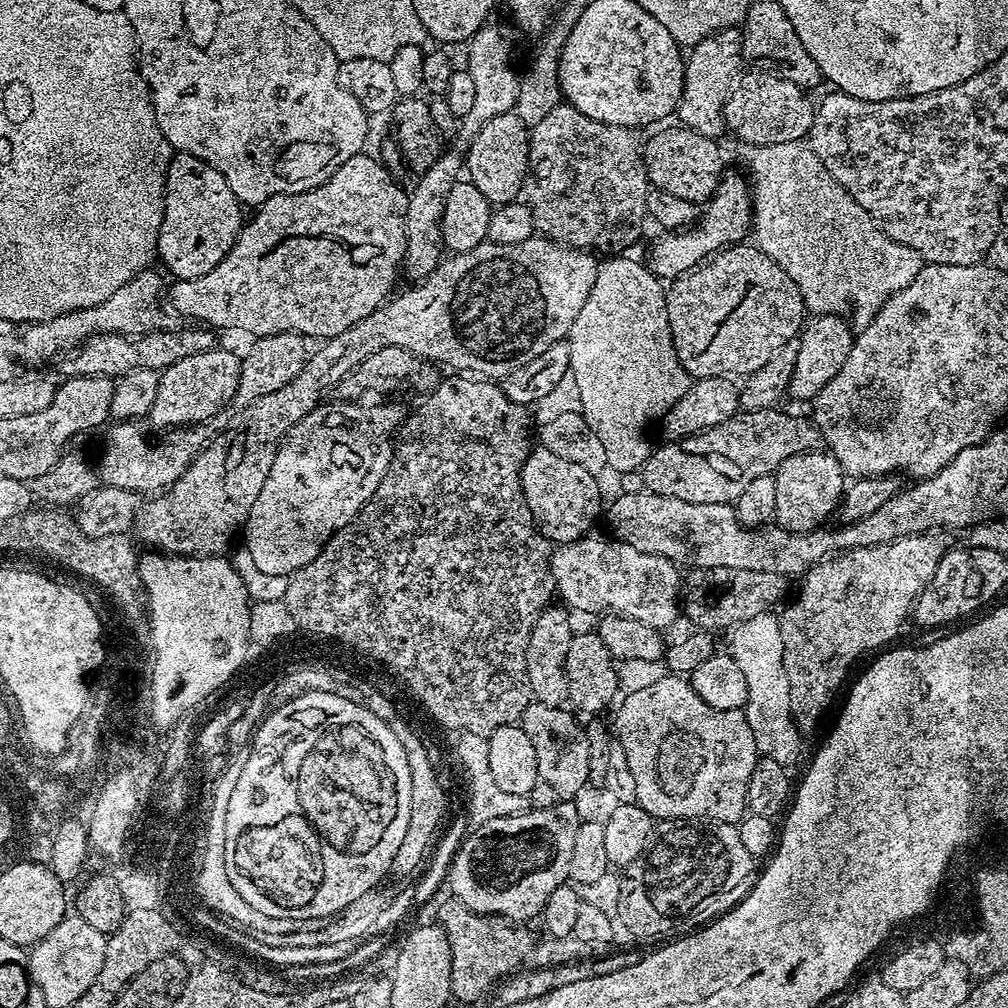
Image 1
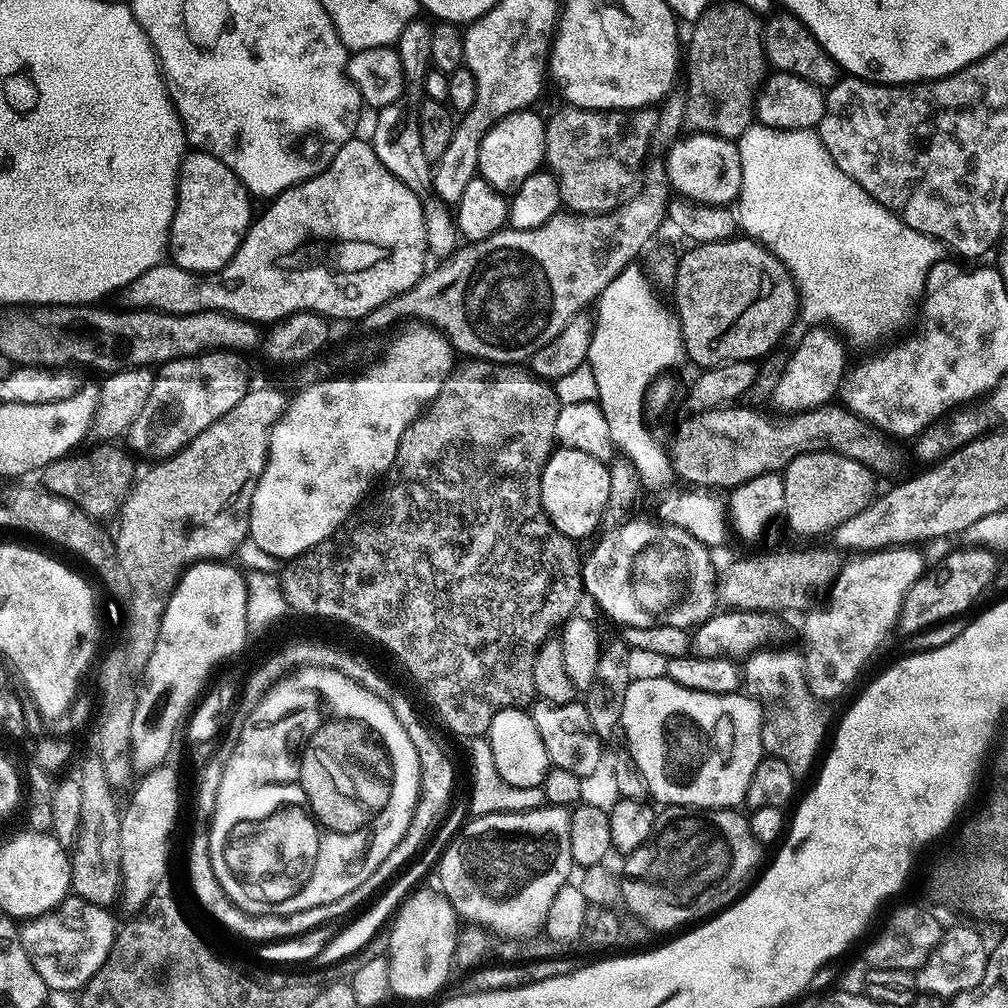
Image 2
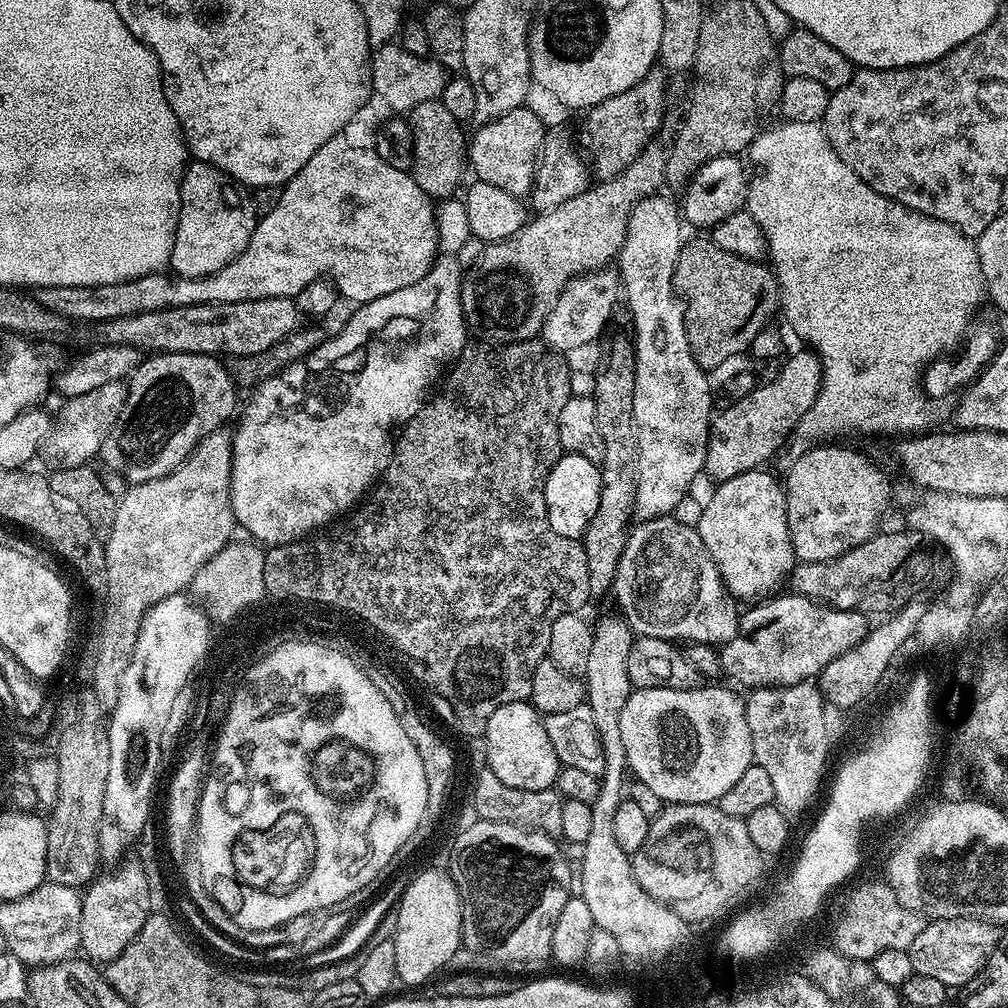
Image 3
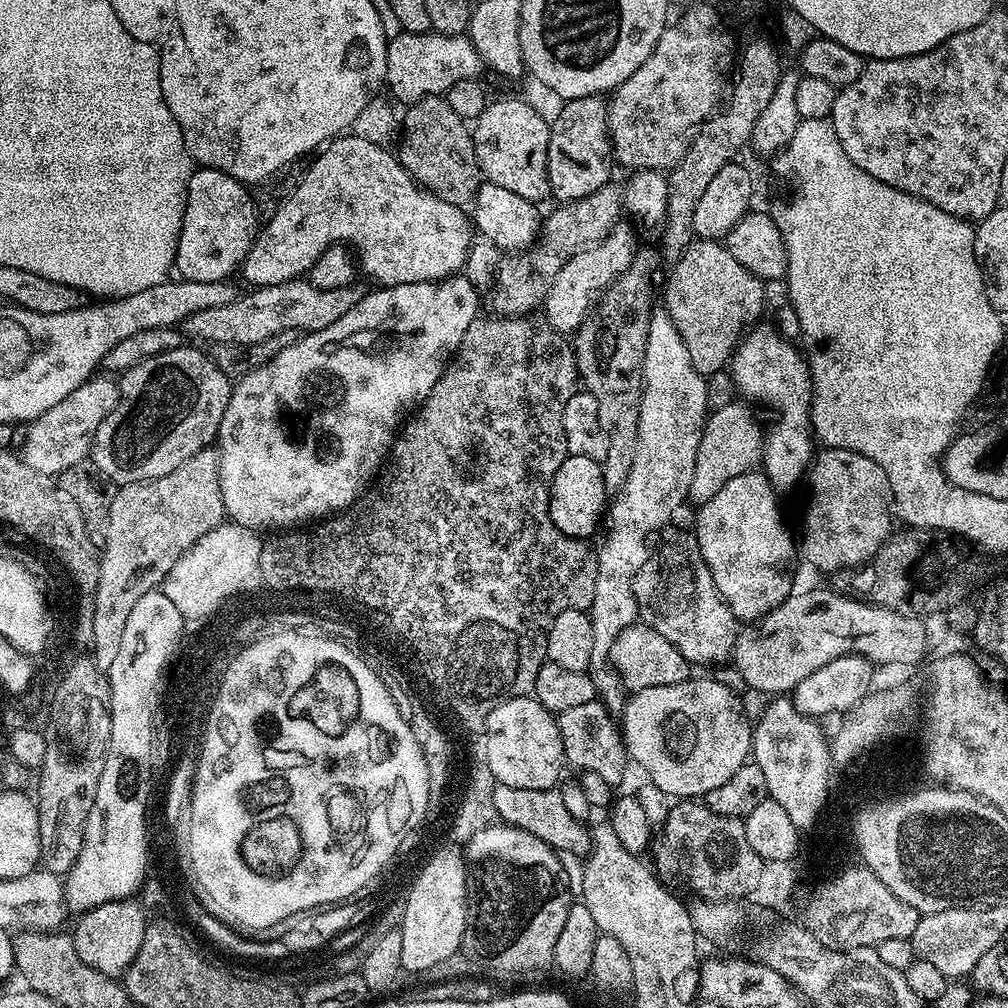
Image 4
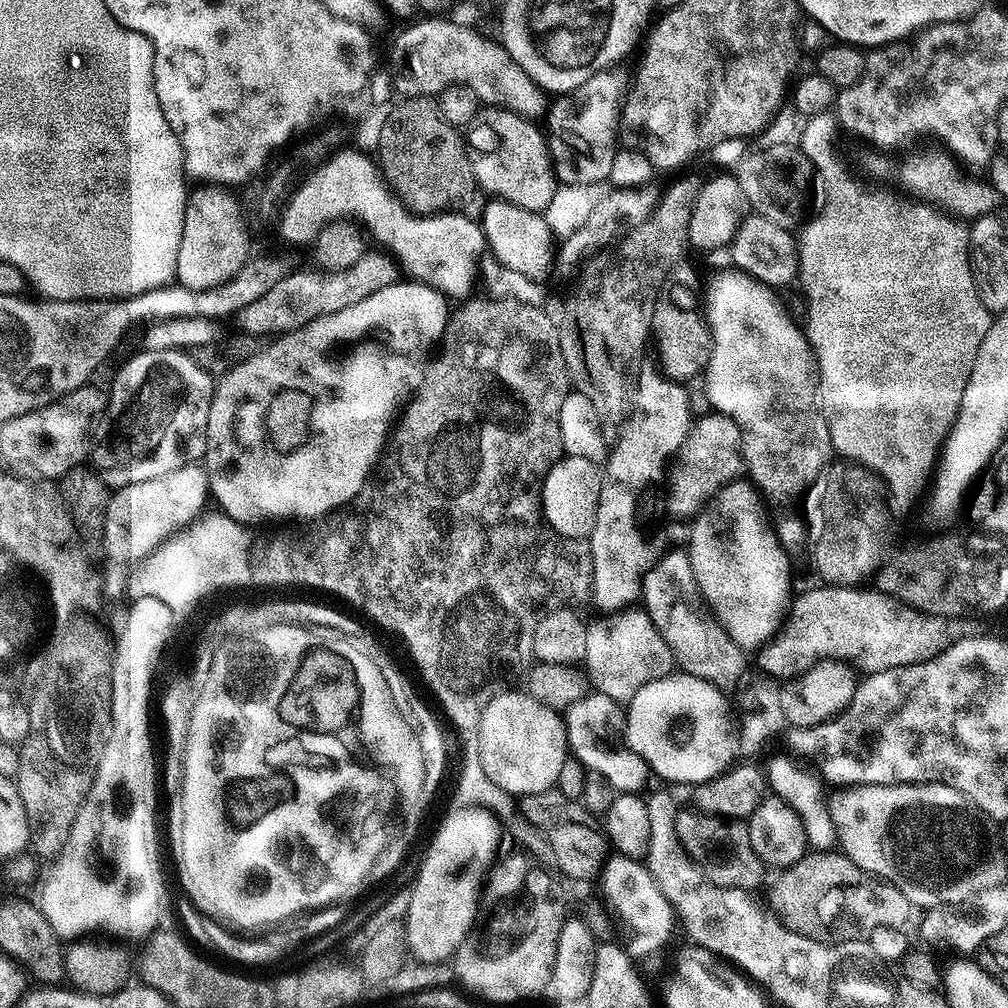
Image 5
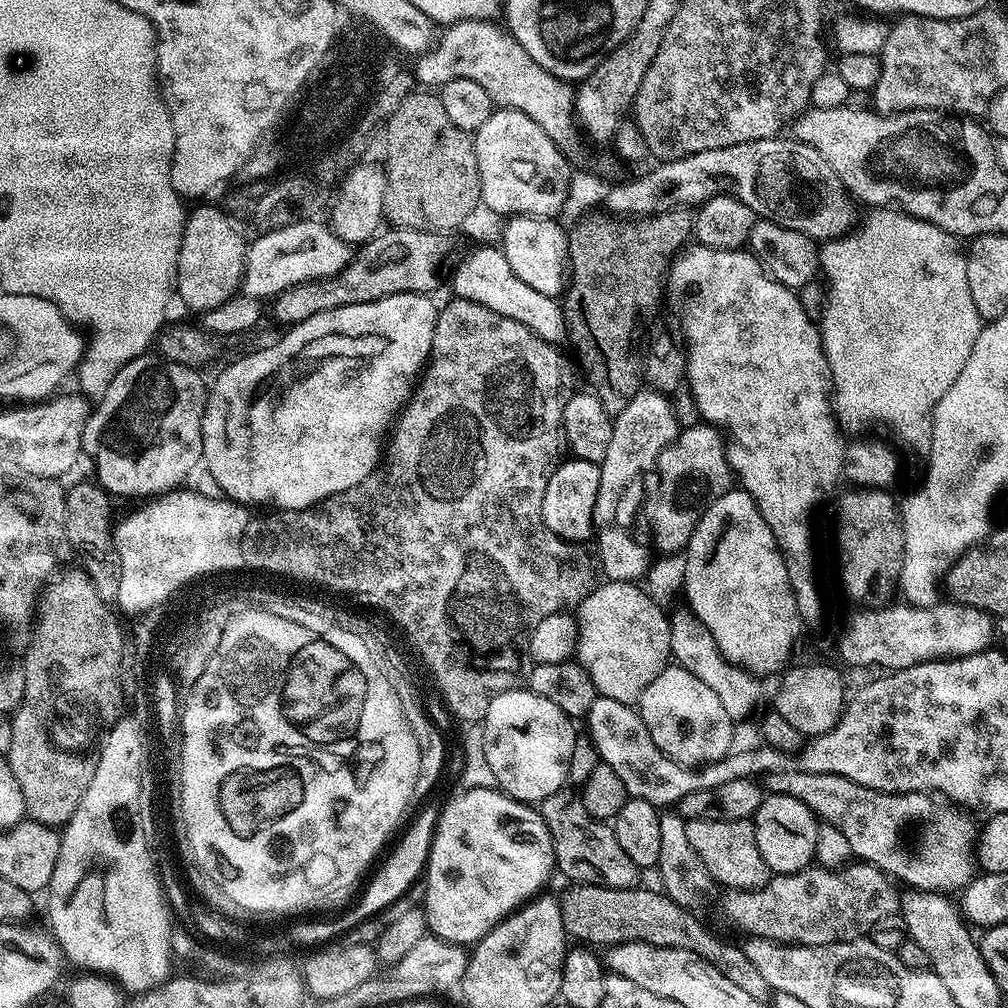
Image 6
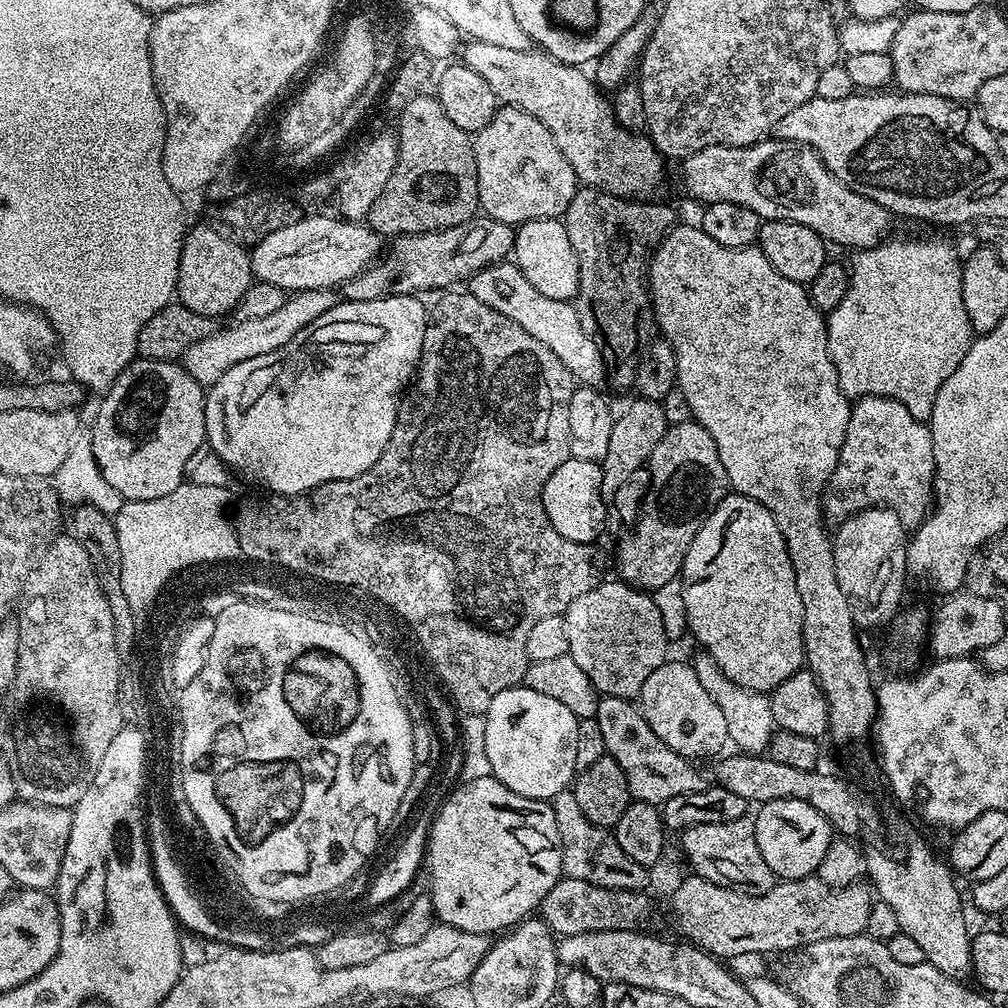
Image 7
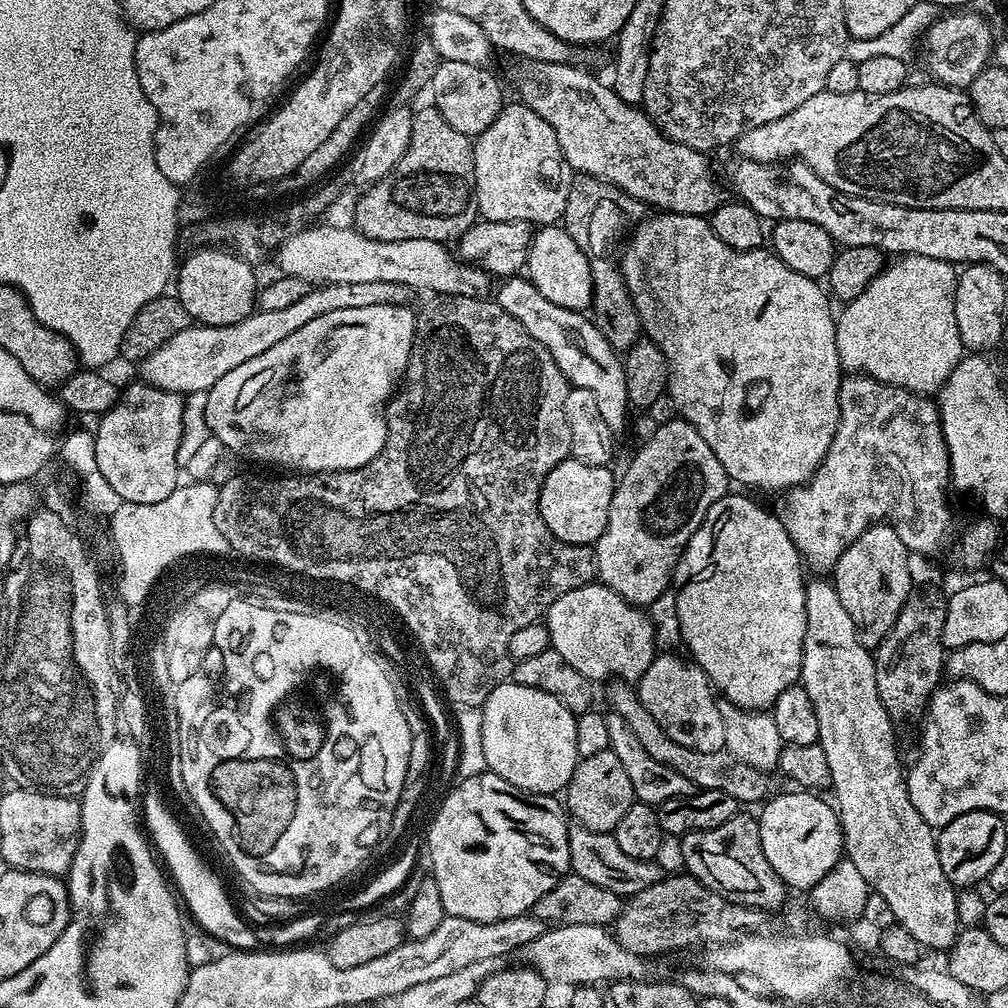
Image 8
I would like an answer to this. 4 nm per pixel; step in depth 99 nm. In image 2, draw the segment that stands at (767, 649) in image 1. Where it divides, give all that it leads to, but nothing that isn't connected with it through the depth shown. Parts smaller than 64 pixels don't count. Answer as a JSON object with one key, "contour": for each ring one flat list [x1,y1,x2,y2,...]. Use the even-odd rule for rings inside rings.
{"contour":[[772,650,756,651,743,661,743,691,756,700,764,712,762,742,765,753,784,762,795,774,808,771,811,773,825,747,830,724,828,728,827,722,824,721,824,712,820,709,823,708,821,701,817,700,816,695,808,688,808,680,804,676,803,655,799,651,770,651]]}

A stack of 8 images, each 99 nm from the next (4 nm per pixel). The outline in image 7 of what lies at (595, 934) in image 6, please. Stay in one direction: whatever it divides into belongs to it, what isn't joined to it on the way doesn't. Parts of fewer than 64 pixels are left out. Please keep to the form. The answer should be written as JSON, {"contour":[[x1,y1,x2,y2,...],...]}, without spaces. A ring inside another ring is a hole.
{"contour":[[564,876,542,898,538,909,539,919,557,937,574,934,590,934,606,930,639,929,640,924,648,916,648,900,643,891,614,890,606,886,594,886,590,882,582,882,578,878]]}

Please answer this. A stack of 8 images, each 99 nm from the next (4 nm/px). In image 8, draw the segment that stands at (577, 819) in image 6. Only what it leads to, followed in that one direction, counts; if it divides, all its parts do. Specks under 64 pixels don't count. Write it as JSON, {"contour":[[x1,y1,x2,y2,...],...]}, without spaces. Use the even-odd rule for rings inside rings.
{"contour":[[572,822,568,825,568,841,571,871,586,878,586,882,594,882,594,886,606,886,606,890,614,890,614,894,621,898,630,898,646,890,646,886,654,886,662,879,662,871,660,872,656,860,630,858,630,854,619,848,613,833,586,830,586,826]]}

